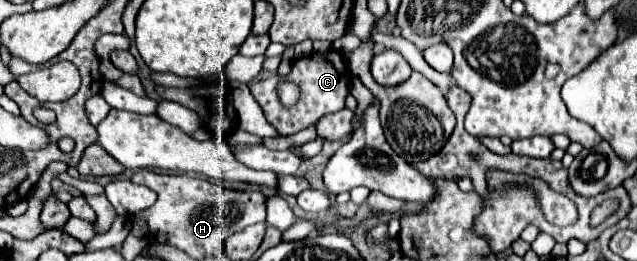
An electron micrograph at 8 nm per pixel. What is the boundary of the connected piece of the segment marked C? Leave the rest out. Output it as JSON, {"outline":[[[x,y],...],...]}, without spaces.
{"outline":[[[329,50],[325,54],[311,54],[311,56],[303,56],[303,58],[295,60],[293,68],[285,76],[285,80],[297,82],[301,86],[301,98],[299,98],[299,102],[293,108],[281,106],[281,102],[277,98],[277,92],[275,92],[275,86],[279,82],[277,74],[269,76],[267,80],[261,80],[261,82],[255,82],[255,84],[249,86],[253,98],[261,104],[267,122],[273,124],[279,130],[281,136],[295,134],[295,132],[315,124],[323,114],[339,112],[339,110],[345,108],[345,96],[349,94],[349,72],[347,72],[345,58],[339,52],[335,52],[335,50]]]}

